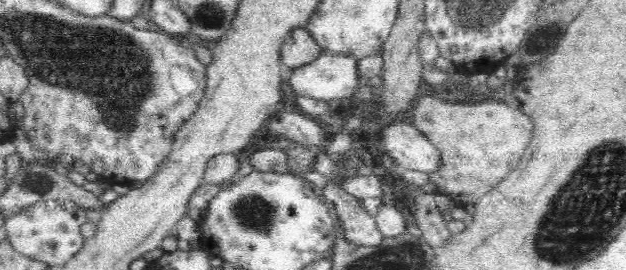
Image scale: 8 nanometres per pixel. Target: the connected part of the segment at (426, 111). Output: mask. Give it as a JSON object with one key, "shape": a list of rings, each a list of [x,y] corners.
{"shape":[[[425,95],[415,100],[413,108],[409,112],[411,123],[417,127],[428,139],[441,151],[441,166],[436,172],[430,174],[430,181],[437,185],[440,194],[446,194],[455,202],[455,207],[464,207],[471,210],[474,204],[489,190],[499,184],[515,166],[519,164],[519,156],[525,152],[525,148],[533,138],[533,122],[527,114],[521,110],[513,110],[503,102],[493,100],[505,100],[503,97],[492,96],[487,100],[475,103],[455,103],[431,95]]]}

